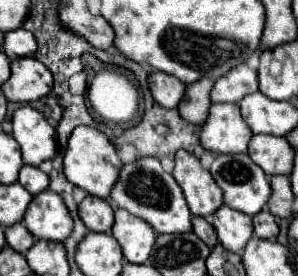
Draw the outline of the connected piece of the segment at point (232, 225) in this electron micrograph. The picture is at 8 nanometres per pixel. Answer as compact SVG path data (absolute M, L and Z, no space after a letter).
M225 204L211 216L211 224L213 224L223 248L229 252L235 252L235 254L241 254L247 240L253 236L251 216L247 216L239 210L233 210Z

